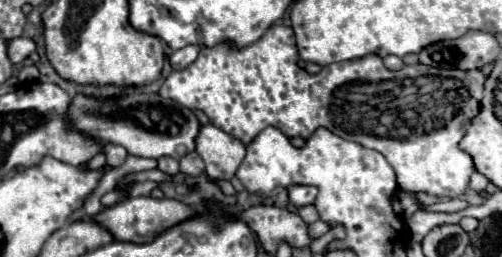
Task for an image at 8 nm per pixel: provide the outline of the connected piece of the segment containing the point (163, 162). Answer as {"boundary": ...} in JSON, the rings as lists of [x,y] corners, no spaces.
{"boundary":[[[161,157],[159,159],[159,169],[169,173],[169,175],[177,175],[179,173],[179,161],[173,157]]]}

